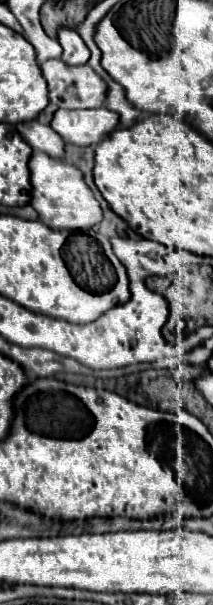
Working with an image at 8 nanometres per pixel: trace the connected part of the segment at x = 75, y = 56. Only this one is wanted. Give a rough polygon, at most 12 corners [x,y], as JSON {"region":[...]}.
{"region":[[58,30],[66,64],[86,64],[90,50],[76,30]]}

